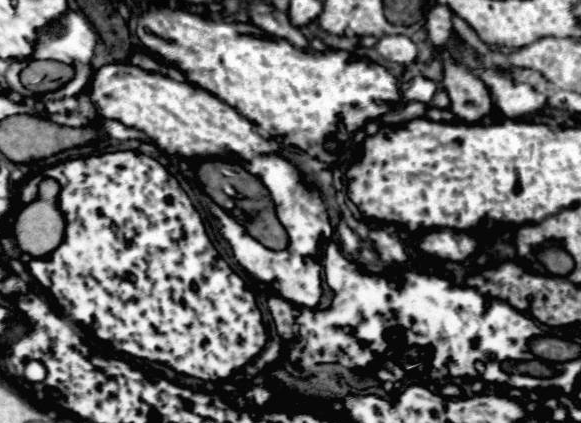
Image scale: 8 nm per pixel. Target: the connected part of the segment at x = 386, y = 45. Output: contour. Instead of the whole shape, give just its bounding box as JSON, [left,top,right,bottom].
[377,35,417,65]

